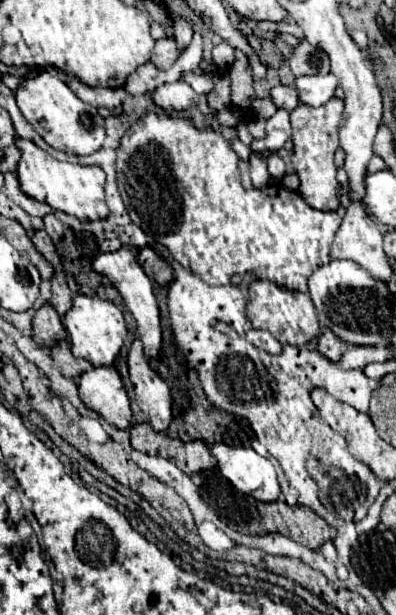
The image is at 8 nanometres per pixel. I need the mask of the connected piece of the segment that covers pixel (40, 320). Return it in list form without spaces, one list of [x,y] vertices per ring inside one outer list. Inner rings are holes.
[[[44,303],[34,319],[32,319],[32,339],[42,345],[42,347],[54,347],[60,339],[66,339],[68,333],[60,321],[60,315],[56,313],[56,309],[50,303]]]

